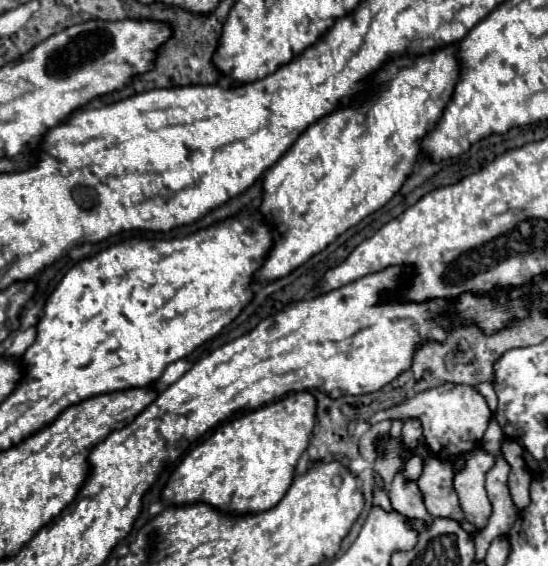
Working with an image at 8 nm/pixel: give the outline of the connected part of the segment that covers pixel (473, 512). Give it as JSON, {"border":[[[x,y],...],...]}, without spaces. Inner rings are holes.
{"border":[[[477,447],[465,453],[465,463],[453,479],[459,503],[467,519],[471,519],[471,523],[479,523],[479,529],[485,527],[487,517],[491,513],[491,503],[485,491],[485,475],[493,465],[495,457],[487,449]]]}

